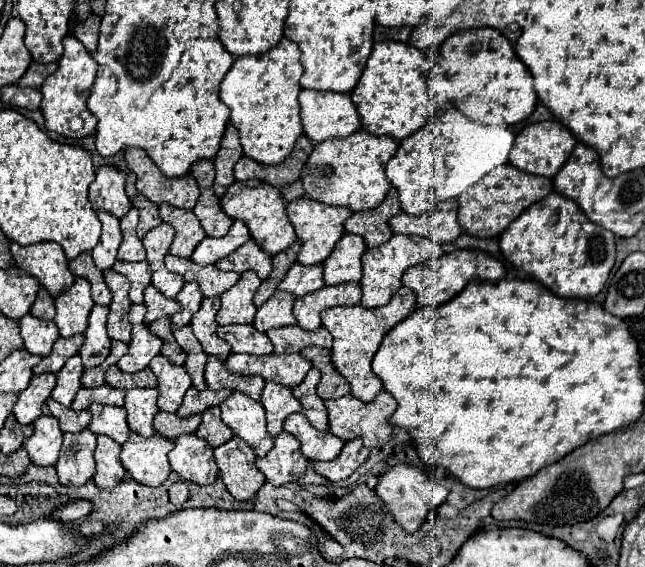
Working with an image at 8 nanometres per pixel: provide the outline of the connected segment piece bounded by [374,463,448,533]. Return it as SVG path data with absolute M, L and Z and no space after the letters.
M398 463L396 467L392 467L384 475L380 475L380 481L378 481L374 491L384 501L386 509L392 513L394 521L406 533L414 533L426 521L428 513L434 511L436 507L440 507L448 497L446 487L442 487L438 483L432 483L418 467L412 467L412 465L406 465L406 463Z

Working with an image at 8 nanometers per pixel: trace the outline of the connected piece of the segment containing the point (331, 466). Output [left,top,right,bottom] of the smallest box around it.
[312,439,370,481]

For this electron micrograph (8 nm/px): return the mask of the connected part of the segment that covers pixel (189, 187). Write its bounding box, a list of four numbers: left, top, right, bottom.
[126,149,198,209]

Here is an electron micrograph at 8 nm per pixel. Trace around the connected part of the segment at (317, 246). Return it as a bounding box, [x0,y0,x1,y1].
[286,199,352,265]

